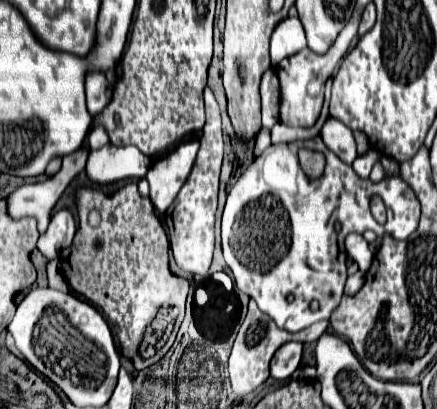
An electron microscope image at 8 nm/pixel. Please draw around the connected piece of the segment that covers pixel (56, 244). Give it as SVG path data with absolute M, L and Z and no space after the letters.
M60 211L52 217L46 237L40 237L38 249L48 259L59 257L60 252L70 247L76 233L76 219L70 211Z

